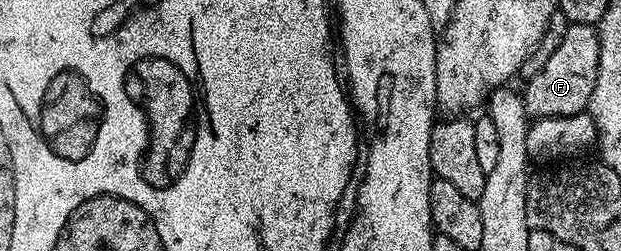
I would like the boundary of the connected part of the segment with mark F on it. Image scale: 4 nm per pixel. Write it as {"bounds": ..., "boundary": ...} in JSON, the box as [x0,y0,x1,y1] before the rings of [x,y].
{"bounds":[522,24,600,117],"boundary":[[[569,24],[558,50],[550,54],[546,66],[538,74],[527,77],[522,97],[529,117],[569,116],[587,109],[594,94],[600,69],[600,33],[591,24]]]}

